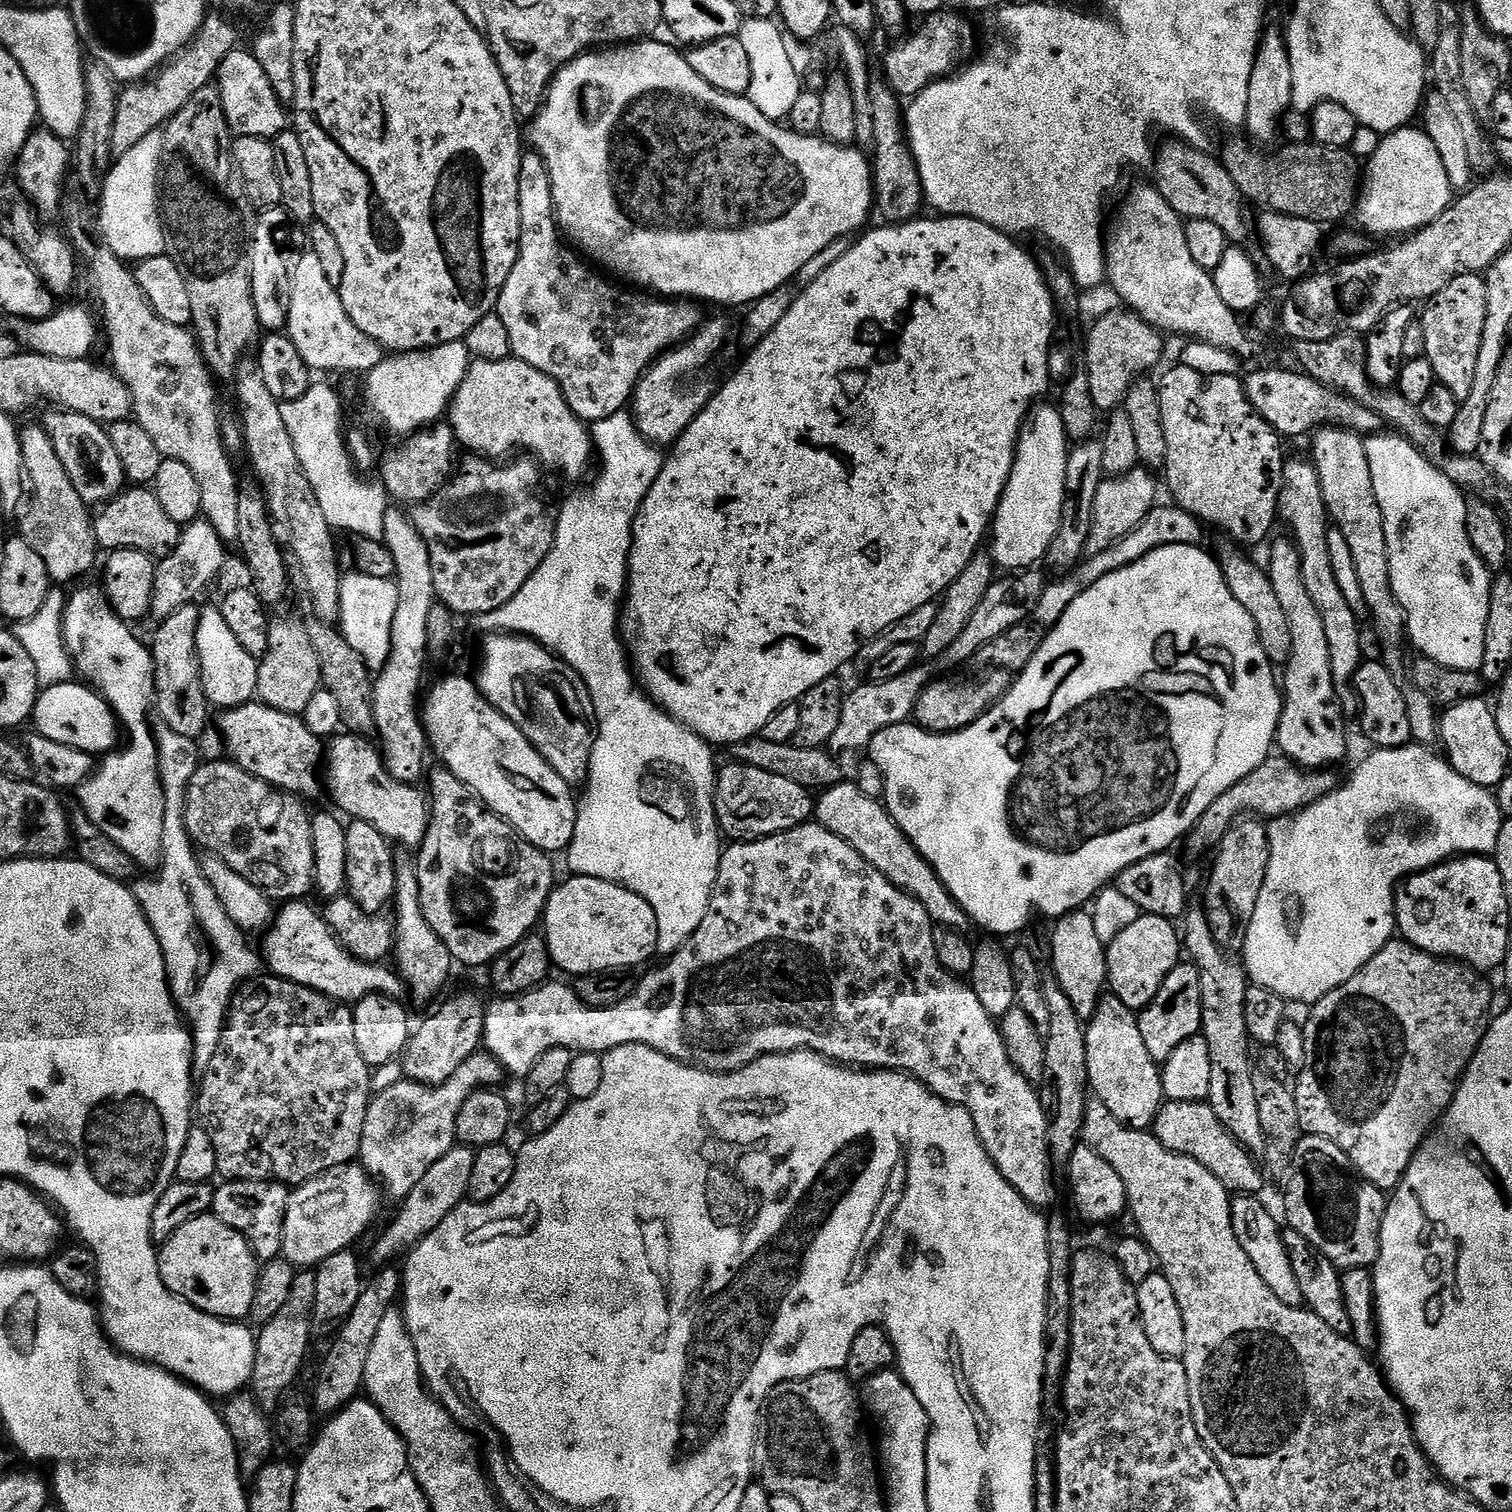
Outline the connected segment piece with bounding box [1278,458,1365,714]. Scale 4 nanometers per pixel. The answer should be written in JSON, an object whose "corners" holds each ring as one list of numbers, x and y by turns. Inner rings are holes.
{"corners":[[1285,459,1278,516,1282,524,1292,531,1291,539,1300,552,1302,582,1306,585,1306,594,1310,594,1314,606,1318,606,1318,614,1322,614,1322,626,1326,626,1326,642,1330,642,1330,670,1332,681,1336,684,1338,703,1345,713,1355,713,1358,701,1351,683,1365,659,1364,652,1360,649,1360,624,1356,621,1359,620,1358,613,1350,610,1346,594,1342,594,1341,588,1338,587,1338,581,1334,578,1334,566,1330,566,1328,545,1330,521,1326,502,1322,498,1320,479,1311,459]]}

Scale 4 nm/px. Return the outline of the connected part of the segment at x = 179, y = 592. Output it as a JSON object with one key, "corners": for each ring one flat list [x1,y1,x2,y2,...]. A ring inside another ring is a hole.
{"corners":[[197,518,181,531,178,546,156,565,154,574,154,594,151,615,157,621,166,619,174,610,199,601,199,596,216,580,216,575,224,568,226,545,218,538,214,526,203,518]]}

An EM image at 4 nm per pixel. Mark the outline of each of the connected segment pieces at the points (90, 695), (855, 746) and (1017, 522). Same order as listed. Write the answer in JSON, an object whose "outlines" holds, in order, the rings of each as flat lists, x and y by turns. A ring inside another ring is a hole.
{"outlines":[[[69,682,55,684,41,691,32,711,31,727,35,735,50,738,50,742,62,742,62,746,74,746,89,754,107,754,117,747,118,721,100,694,87,683]],[[924,662,919,666,913,666,904,676,890,678,886,682,864,682,861,688,856,688,847,693,842,706,842,718,834,729,834,736,830,738,827,747,833,753,856,752,859,748,867,749,873,738,882,730,886,730,895,724,903,724,909,719,922,694,924,687,932,683,937,675,935,663]],[[1036,402,1028,409,1028,416,1022,422,1016,457,1010,470,1010,478,1004,487,996,514,990,521,990,555,995,567,1000,570,1032,570,1036,564,1045,559,1050,550,1050,542,1054,542,1054,534,1058,534,1058,522,1062,522,1062,506,1066,494,1066,462,1070,451,1068,431,1062,422,1062,414,1055,403]]]}

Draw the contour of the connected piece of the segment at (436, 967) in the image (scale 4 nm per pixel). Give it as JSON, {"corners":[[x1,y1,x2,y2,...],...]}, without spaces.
{"corners":[[404,862,397,865,396,870,396,888,393,896,393,909,396,908,396,916,394,915,394,927,396,930,396,942,394,945,394,958,398,960,397,971,407,986,409,995,411,994,420,1002,426,1002,432,999,446,984,452,968,454,969,454,961,446,944,438,938,438,934,430,929,430,924,426,922,425,916,421,910,420,891,418,890,418,880,415,867]]}

